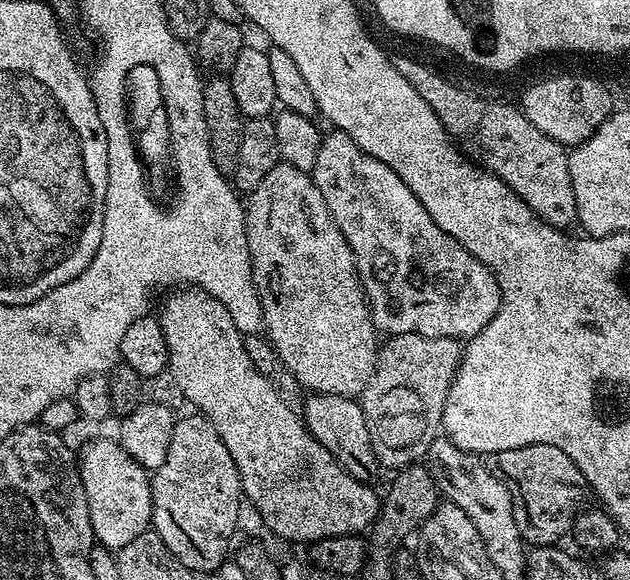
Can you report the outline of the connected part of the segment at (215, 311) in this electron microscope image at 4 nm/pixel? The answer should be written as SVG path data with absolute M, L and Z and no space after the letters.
M187 287L186 289L175 289L170 292L171 295L163 303L163 308L157 311L157 318L161 329L165 333L165 345L167 346L167 366L169 368L169 376L173 382L179 386L179 391L192 403L194 410L207 419L213 429L217 429L217 433L221 437L221 441L225 441L225 449L229 449L229 453L233 457L233 461L237 465L237 473L239 474L239 486L242 494L249 502L255 506L257 514L263 518L263 523L276 535L279 539L288 539L291 543L307 543L306 545L314 545L321 539L329 537L341 537L342 535L358 536L358 531L366 532L368 528L374 524L379 518L379 509L381 506L380 496L375 496L374 486L371 483L362 483L357 481L350 475L342 465L331 456L321 444L308 433L307 427L303 424L302 418L279 396L280 388L274 387L272 380L263 376L253 367L252 361L243 348L244 335L239 332L237 325L233 325L233 321L229 317L229 309L225 309L225 305L221 305L221 301L217 301L217 297L213 297L208 291L200 291L197 287Z

